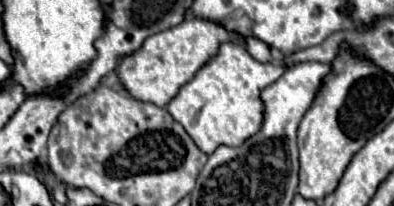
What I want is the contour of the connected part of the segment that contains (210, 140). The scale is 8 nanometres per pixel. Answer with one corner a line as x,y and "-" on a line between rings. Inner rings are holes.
221,44
219,54
179,90
167,110
205,154
213,154
219,146
241,146
247,138
261,130
265,106
259,94
285,69
284,64
263,64
255,60
243,44

